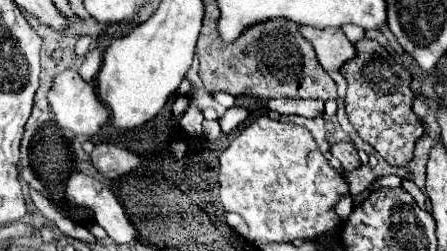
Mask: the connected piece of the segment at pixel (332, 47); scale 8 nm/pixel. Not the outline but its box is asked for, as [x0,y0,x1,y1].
[300,26,356,72]

